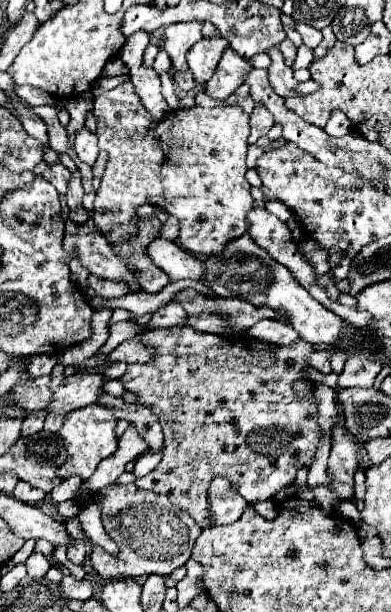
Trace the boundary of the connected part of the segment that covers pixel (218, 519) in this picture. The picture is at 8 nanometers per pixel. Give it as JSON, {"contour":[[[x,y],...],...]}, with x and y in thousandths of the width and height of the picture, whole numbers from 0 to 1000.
{"contour":[[[547,779],[537,786],[532,796],[532,858],[552,861],[552,858],[583,858],[598,855],[614,842],[619,832],[634,822],[624,819],[624,812],[588,792],[588,786],[578,779]]]}

